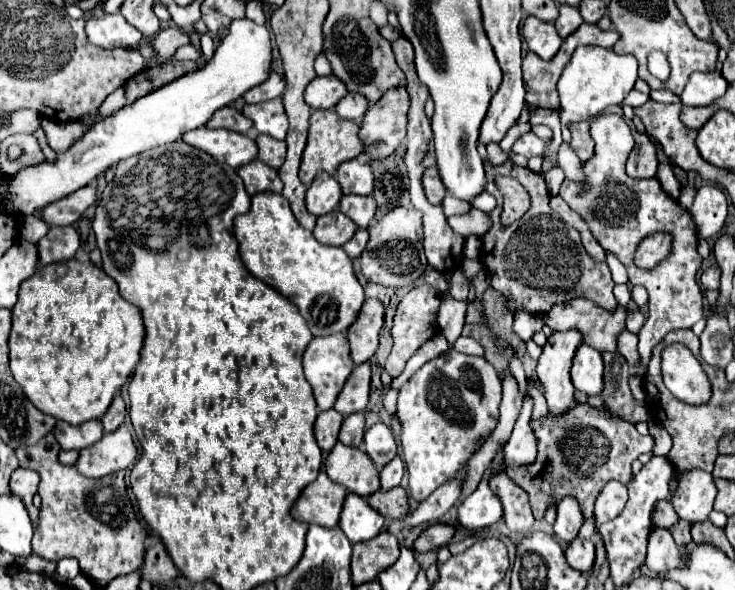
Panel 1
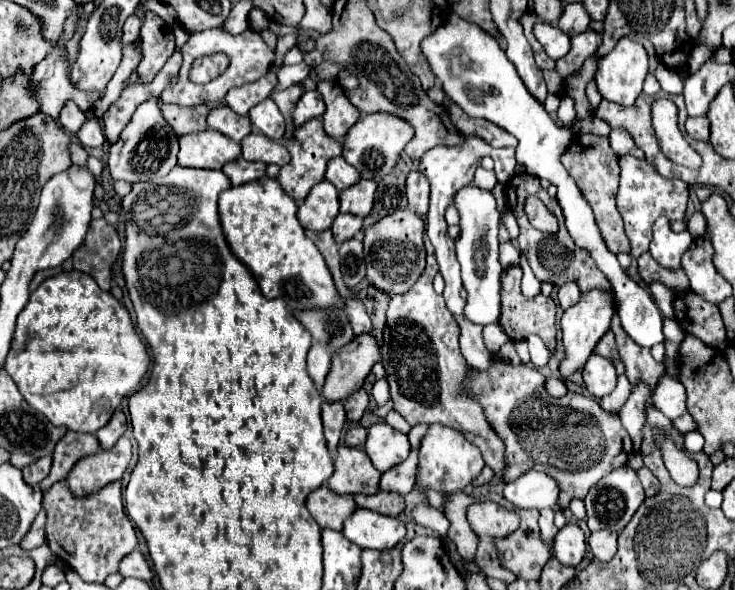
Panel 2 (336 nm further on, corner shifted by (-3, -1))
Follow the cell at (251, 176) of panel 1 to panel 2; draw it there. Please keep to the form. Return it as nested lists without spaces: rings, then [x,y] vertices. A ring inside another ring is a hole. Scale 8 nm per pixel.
[[[239,157],[237,161],[223,165],[223,173],[231,179],[233,185],[243,185],[265,177],[265,165],[259,161],[245,161],[243,157]]]

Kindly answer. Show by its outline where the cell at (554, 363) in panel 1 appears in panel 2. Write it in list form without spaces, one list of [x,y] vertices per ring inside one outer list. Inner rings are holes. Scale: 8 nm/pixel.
[[[587,291],[587,295],[581,295],[577,305],[569,307],[563,313],[561,331],[563,331],[565,357],[559,363],[559,371],[561,371],[563,379],[567,379],[569,375],[573,375],[575,371],[585,367],[585,363],[591,357],[597,341],[607,333],[609,323],[611,323],[611,315],[613,315],[613,295],[607,295],[603,291]]]

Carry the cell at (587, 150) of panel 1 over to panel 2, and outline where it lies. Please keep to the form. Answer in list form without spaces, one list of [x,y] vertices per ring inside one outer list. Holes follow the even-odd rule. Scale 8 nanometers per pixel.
[[[591,133],[575,135],[575,139],[567,147],[567,151],[563,153],[561,161],[567,169],[567,173],[575,179],[575,183],[577,183],[579,191],[583,193],[583,197],[587,199],[587,203],[591,205],[597,227],[601,231],[601,237],[603,237],[607,249],[613,255],[629,253],[631,245],[629,245],[629,239],[623,229],[623,219],[615,207],[615,191],[619,187],[619,155],[611,149],[609,137],[597,137]]]

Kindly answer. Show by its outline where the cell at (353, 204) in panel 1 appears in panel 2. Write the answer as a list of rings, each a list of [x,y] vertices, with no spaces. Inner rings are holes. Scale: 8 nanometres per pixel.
[[[361,179],[353,187],[339,193],[339,203],[343,213],[351,213],[357,217],[367,217],[373,209],[373,199],[377,191],[375,179]]]

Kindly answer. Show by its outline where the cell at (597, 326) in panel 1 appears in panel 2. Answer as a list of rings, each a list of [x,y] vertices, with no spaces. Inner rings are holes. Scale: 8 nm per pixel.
[[[565,283],[565,285],[559,289],[559,293],[557,293],[559,305],[561,305],[563,309],[569,309],[571,305],[575,305],[575,303],[579,301],[579,297],[581,297],[581,293],[579,293],[579,287],[577,287],[575,283]]]

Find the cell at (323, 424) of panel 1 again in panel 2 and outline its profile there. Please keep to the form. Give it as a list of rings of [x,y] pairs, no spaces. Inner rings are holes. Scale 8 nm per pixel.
[[[359,389],[359,391],[355,391],[353,395],[347,397],[345,415],[347,415],[347,421],[351,425],[359,423],[359,419],[363,417],[363,411],[367,409],[367,403],[369,403],[369,395],[365,393],[365,389]]]

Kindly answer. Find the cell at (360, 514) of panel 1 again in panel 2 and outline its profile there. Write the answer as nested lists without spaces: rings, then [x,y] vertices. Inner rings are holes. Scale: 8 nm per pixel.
[[[355,509],[345,521],[343,535],[361,549],[391,549],[405,537],[405,523],[371,509]]]

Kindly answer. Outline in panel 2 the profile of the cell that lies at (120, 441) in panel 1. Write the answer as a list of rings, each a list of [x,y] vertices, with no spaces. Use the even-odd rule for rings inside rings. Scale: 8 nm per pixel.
[[[121,437],[113,445],[113,449],[99,451],[95,455],[79,459],[79,463],[75,463],[75,467],[71,469],[71,475],[67,477],[69,489],[75,491],[75,495],[79,497],[95,493],[107,483],[121,479],[129,461],[131,461],[131,443],[127,437]]]

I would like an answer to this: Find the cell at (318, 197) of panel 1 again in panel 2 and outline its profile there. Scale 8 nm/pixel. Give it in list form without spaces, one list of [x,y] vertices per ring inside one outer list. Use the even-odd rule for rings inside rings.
[[[321,181],[309,191],[305,203],[297,211],[297,219],[305,229],[323,231],[331,227],[337,213],[339,213],[337,189],[329,181]]]

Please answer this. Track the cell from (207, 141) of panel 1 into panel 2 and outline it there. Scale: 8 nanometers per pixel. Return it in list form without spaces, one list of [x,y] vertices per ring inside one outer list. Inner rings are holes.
[[[205,129],[179,137],[179,165],[221,169],[225,163],[241,157],[241,145],[223,133]]]

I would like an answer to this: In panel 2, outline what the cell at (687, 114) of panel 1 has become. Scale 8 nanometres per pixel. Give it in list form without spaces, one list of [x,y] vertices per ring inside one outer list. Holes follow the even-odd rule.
[[[689,117],[685,123],[685,129],[697,141],[709,139],[709,119],[707,117]]]

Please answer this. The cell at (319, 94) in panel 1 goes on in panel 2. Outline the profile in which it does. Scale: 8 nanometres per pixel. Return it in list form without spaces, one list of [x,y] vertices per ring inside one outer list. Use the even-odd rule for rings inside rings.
[[[317,89],[307,91],[307,93],[303,93],[303,97],[297,103],[297,109],[293,111],[295,127],[303,125],[305,121],[309,121],[313,117],[321,117],[323,113],[325,113],[325,103],[323,103],[321,93]]]

